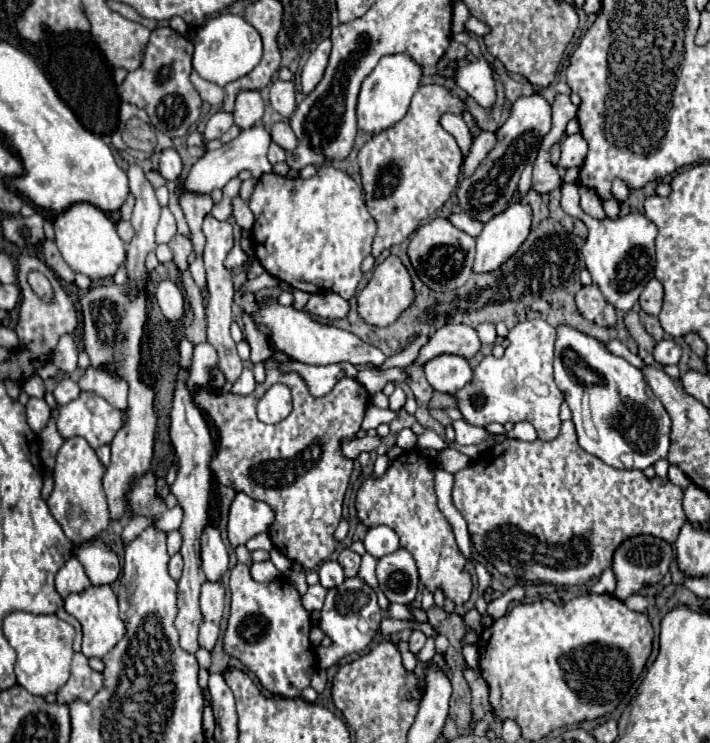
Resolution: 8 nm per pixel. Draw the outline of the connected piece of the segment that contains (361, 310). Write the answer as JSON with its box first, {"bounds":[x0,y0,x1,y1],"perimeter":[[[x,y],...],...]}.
{"bounds":[358,256,414,326],"perimeter":[[[388,256],[382,264],[376,266],[374,276],[370,278],[368,286],[358,294],[358,314],[374,326],[388,326],[392,322],[396,322],[396,316],[400,316],[400,312],[404,308],[408,308],[408,304],[412,304],[412,296],[414,296],[414,288],[412,288],[412,280],[408,270],[404,268],[404,264],[400,262],[398,256]]]}

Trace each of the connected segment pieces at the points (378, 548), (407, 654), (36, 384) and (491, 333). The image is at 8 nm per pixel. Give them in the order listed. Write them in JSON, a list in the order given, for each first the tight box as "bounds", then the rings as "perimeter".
[{"bounds":[364,526,400,558],"perimeter":[[[376,526],[376,528],[370,528],[366,532],[364,548],[374,558],[382,558],[386,554],[396,552],[400,548],[400,540],[398,540],[396,532],[392,532],[392,528],[388,528],[388,526]]]},{"bounds":[398,642,416,672],"perimeter":[[[400,642],[398,648],[400,648],[402,660],[404,660],[404,668],[406,668],[408,672],[414,672],[414,670],[416,670],[416,656],[408,650],[408,642]]]},{"bounds":[22,376,44,398],"perimeter":[[[30,376],[28,380],[24,380],[22,384],[22,390],[28,394],[28,396],[40,396],[44,398],[44,382],[40,376]]]},{"bounds":[476,324,496,346],"perimeter":[[[480,324],[480,328],[476,332],[478,332],[482,344],[488,344],[488,346],[494,344],[494,340],[496,340],[496,328],[492,324]]]}]

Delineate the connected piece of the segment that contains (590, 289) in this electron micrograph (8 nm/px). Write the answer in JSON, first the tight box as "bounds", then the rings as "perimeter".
{"bounds":[576,284,618,328],"perimeter":[[[594,284],[578,290],[576,308],[586,320],[596,322],[598,326],[604,326],[604,328],[616,326],[616,320],[618,320],[616,310],[612,308],[612,304],[604,300],[604,296],[600,296],[600,290]]]}

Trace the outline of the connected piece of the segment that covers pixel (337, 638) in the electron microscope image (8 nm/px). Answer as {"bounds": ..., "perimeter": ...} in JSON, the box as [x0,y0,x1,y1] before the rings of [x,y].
{"bounds":[316,576,382,670],"perimeter":[[[358,576],[346,578],[340,586],[328,590],[328,600],[322,606],[320,628],[326,632],[326,636],[332,638],[332,646],[316,650],[320,668],[326,670],[326,668],[334,666],[342,656],[364,650],[370,644],[372,636],[378,632],[380,620],[382,620],[382,608],[378,606],[376,592],[362,578],[358,578]]]}

